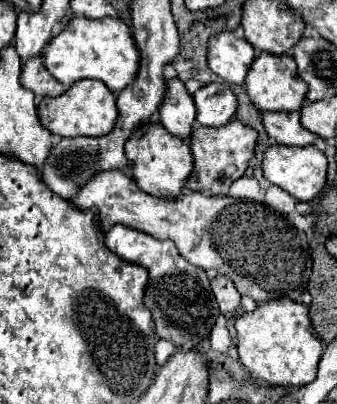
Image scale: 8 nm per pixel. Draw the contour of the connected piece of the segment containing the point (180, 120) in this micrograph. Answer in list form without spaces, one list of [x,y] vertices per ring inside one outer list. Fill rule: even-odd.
[[[180,79],[168,81],[168,91],[160,105],[162,125],[176,137],[188,141],[196,121],[196,105]]]

